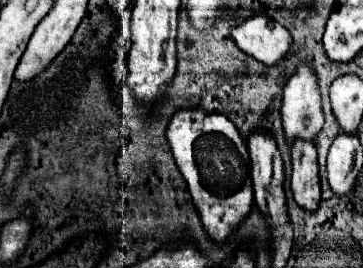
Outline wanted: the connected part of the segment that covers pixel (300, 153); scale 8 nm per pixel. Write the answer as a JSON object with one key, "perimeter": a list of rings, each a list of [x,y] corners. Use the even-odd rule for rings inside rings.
{"perimeter":[[[308,141],[292,145],[292,197],[304,211],[316,211],[320,205],[316,145]]]}

